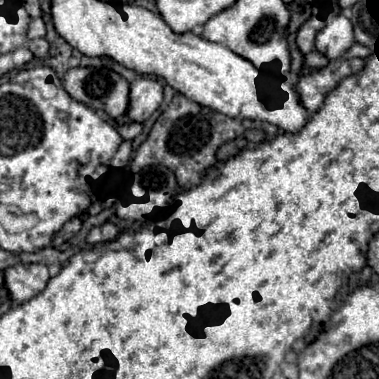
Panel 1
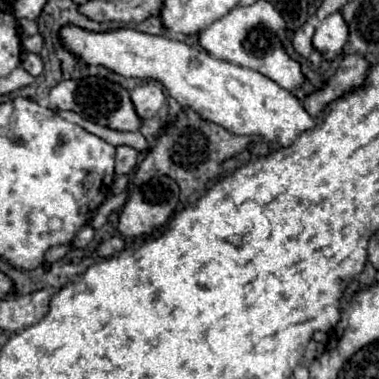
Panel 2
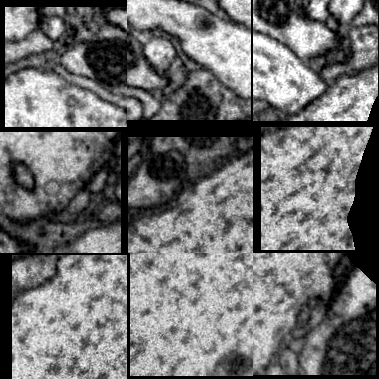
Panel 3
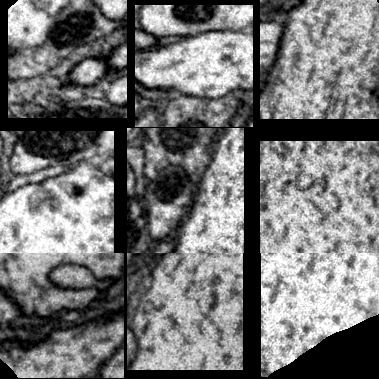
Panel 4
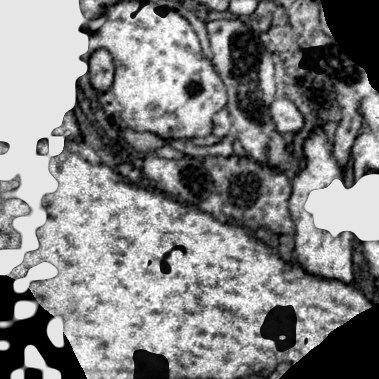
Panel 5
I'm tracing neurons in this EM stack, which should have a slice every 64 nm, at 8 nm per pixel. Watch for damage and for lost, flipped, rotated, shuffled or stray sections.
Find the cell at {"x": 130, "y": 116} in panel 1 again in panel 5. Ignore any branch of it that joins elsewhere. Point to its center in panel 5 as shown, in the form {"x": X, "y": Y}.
{"x": 286, "y": 117}

